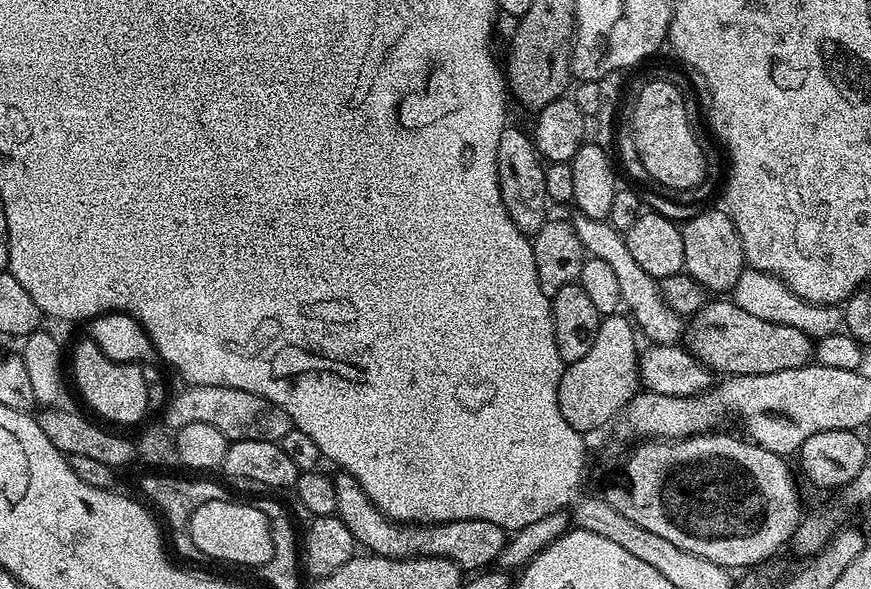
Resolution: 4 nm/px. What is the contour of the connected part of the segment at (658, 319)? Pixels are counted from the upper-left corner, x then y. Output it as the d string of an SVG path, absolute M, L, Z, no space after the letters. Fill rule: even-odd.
M579 214L573 215L570 223L574 226L578 242L582 242L585 253L594 258L602 258L602 262L606 262L614 270L614 275L618 277L618 287L622 289L623 307L629 308L627 311L643 339L645 336L645 341L653 344L677 343L684 328L686 332L685 321L664 301L664 293L657 277L646 274L646 270L642 270L642 266L634 262L625 233L614 230L607 220L591 220Z

